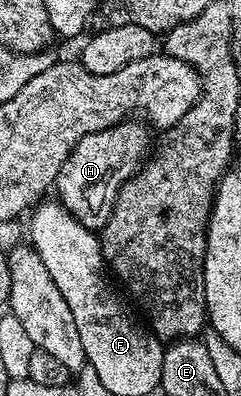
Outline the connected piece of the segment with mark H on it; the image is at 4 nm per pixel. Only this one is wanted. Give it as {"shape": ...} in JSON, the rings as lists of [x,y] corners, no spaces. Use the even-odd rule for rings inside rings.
{"shape":[[[138,119],[119,121],[117,125],[104,131],[84,135],[84,139],[76,143],[68,159],[64,159],[64,167],[60,167],[58,172],[56,197],[84,228],[95,231],[104,228],[112,215],[114,201],[122,185],[130,180],[136,164],[147,160],[146,148],[150,145],[150,133],[145,129],[147,126],[139,121]]]}

